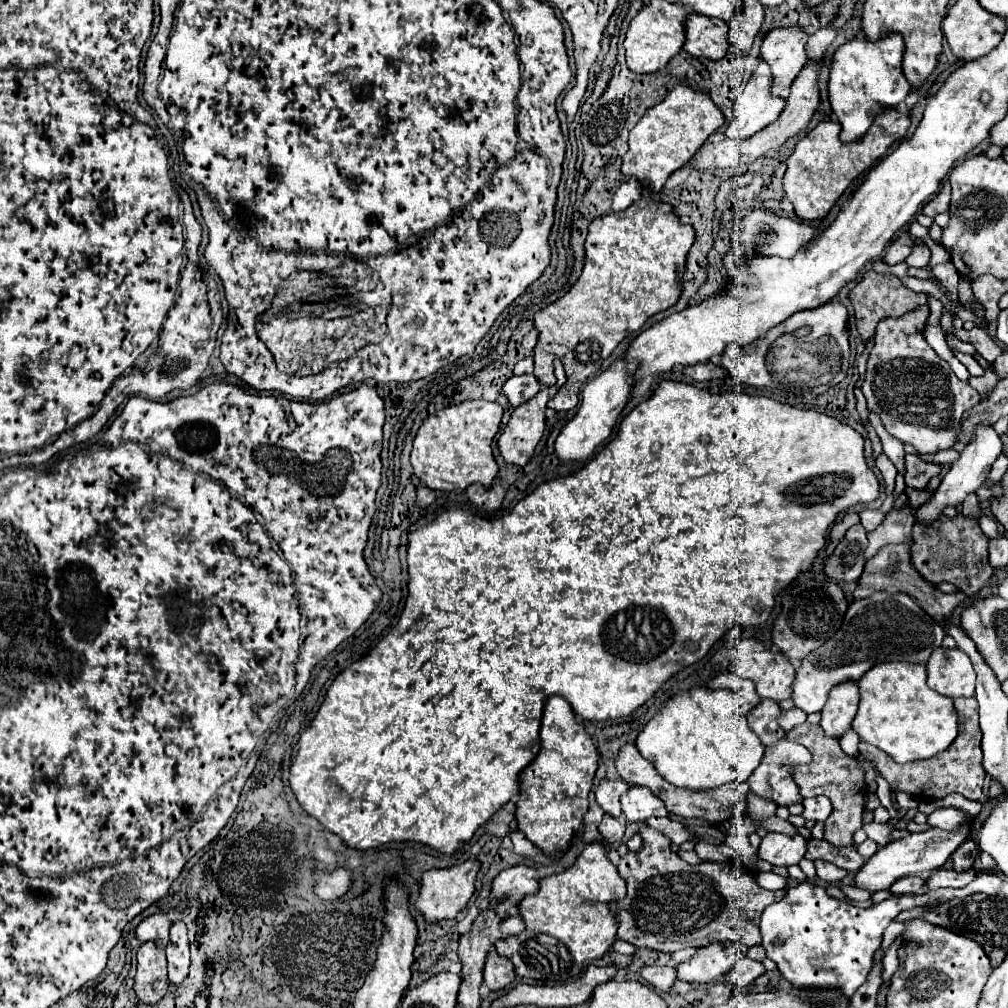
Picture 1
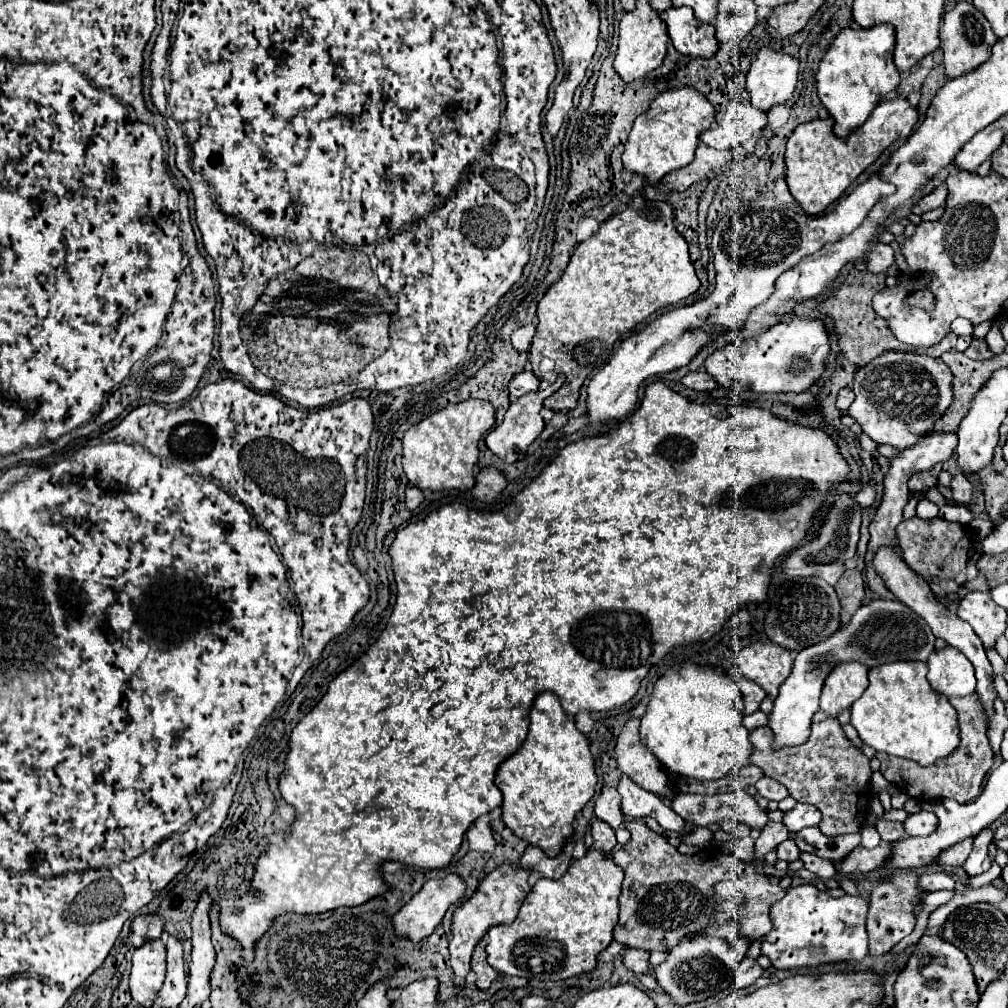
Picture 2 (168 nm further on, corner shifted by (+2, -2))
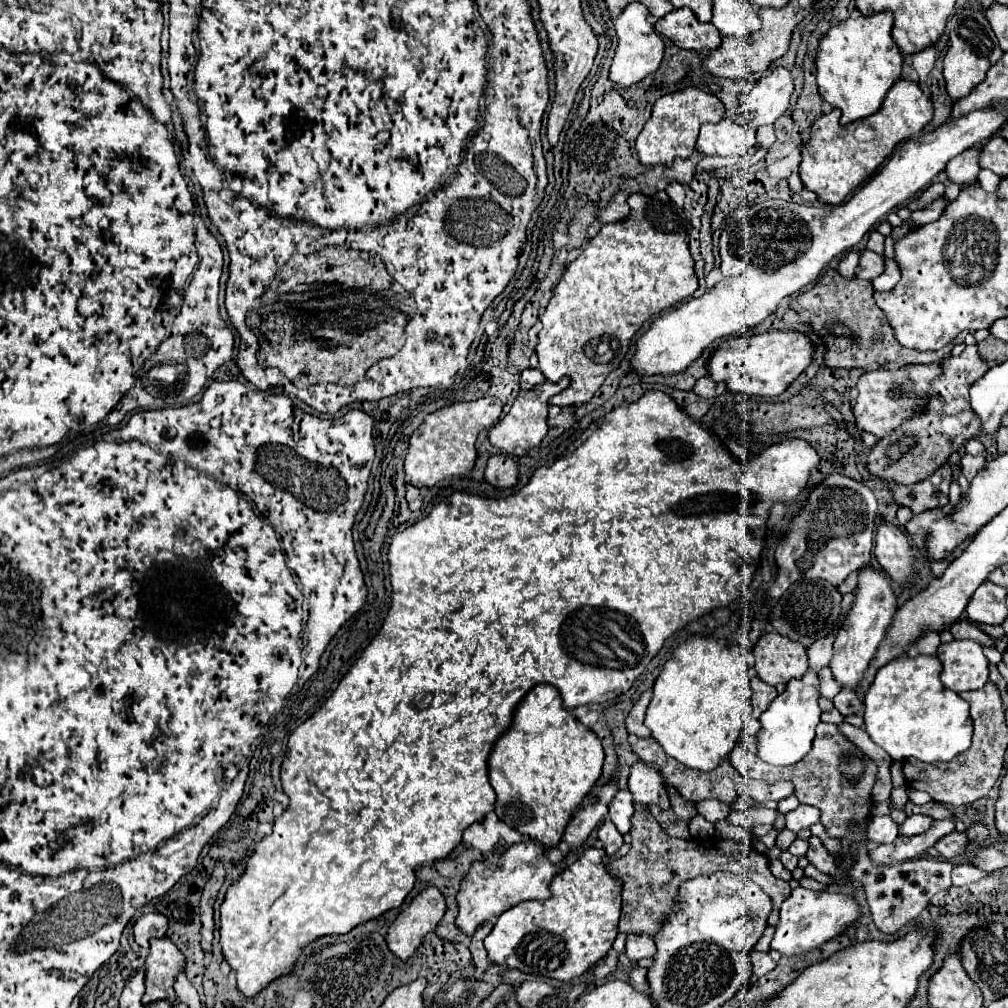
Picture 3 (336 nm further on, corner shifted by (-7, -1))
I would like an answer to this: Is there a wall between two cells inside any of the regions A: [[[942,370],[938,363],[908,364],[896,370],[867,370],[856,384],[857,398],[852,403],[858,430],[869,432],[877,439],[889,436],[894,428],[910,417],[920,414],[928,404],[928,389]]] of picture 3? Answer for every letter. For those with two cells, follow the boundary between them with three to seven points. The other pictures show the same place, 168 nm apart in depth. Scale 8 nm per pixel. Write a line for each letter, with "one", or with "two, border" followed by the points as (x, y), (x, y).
A: one

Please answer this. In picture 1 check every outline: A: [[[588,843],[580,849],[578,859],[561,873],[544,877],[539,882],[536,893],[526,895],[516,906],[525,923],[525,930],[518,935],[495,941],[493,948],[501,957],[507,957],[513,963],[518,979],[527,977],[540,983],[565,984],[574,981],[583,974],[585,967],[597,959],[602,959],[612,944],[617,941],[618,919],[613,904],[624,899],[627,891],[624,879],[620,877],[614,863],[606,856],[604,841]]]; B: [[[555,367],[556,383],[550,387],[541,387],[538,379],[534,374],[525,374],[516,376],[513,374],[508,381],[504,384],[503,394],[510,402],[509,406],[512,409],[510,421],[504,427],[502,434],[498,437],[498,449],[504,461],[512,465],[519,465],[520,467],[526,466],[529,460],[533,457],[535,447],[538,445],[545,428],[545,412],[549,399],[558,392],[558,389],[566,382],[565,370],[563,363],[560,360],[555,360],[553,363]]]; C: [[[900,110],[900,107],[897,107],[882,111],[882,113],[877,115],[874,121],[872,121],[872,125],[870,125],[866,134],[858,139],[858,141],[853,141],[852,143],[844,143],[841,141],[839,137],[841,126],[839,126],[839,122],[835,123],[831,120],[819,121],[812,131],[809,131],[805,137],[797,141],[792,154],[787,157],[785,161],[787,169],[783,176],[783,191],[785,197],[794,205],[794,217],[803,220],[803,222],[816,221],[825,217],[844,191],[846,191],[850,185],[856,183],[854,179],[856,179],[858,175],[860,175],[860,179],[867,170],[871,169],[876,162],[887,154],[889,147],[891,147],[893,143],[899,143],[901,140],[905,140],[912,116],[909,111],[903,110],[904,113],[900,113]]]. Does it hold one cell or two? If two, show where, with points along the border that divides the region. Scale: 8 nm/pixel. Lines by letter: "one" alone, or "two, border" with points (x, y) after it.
A: one
B: two, border (542, 387), (529, 399), (512, 409)
C: one

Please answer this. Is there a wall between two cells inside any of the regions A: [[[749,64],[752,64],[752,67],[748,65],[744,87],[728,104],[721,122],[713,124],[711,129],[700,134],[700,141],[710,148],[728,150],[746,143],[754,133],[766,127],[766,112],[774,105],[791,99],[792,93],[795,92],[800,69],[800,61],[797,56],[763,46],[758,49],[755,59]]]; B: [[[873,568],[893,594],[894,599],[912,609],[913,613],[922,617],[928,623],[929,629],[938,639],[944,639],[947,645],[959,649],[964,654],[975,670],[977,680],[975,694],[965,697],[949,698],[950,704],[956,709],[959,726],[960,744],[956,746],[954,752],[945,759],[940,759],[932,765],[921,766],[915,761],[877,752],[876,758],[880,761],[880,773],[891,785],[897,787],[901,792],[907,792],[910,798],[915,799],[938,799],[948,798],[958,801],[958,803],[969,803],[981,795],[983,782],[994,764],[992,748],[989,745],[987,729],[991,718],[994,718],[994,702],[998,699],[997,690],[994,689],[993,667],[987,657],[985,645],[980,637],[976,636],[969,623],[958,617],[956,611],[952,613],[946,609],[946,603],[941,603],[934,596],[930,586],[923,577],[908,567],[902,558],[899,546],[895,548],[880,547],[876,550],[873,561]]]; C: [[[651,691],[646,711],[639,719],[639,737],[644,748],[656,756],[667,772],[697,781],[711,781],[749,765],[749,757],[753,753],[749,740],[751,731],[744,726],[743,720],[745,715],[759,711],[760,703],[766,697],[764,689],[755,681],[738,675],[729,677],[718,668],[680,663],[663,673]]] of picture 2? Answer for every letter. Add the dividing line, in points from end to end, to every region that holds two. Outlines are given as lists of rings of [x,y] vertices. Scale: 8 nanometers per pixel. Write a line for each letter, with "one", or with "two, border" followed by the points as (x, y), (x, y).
A: two, border (744, 87), (748, 92), (748, 99), (765, 112)
B: two, border (974, 695), (981, 703), (985, 717), (989, 721)
C: two, border (731, 677), (743, 698), (745, 714)

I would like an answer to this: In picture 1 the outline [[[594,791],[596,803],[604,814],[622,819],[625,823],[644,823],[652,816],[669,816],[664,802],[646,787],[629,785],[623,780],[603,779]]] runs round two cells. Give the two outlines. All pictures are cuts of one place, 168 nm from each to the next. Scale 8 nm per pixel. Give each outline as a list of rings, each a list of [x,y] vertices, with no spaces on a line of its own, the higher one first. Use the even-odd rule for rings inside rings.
[[[623,780],[603,781],[595,787],[596,803],[602,808],[604,814],[621,820],[623,818],[621,808],[621,795],[628,789],[629,784]]]
[[[629,785],[621,795],[621,808],[625,823],[645,822],[652,816],[668,817],[664,802],[650,789],[640,785]]]

